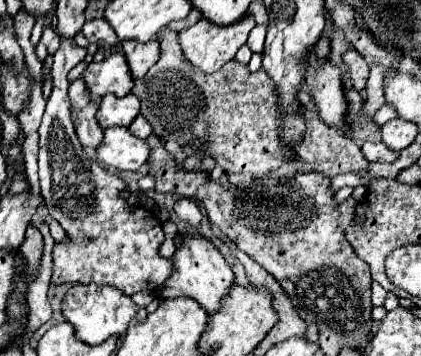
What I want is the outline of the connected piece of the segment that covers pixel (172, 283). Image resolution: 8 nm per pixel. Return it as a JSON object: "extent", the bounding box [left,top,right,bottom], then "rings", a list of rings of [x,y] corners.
{"extent":[159,231,233,315],"rings":[[[177,231],[177,237],[181,239],[181,247],[175,251],[173,259],[173,275],[161,285],[159,293],[161,297],[173,297],[173,295],[187,295],[195,299],[209,315],[219,311],[221,297],[227,295],[229,287],[233,285],[233,271],[227,265],[227,261],[221,257],[219,249],[203,237],[199,231],[189,233],[189,231]]]}

